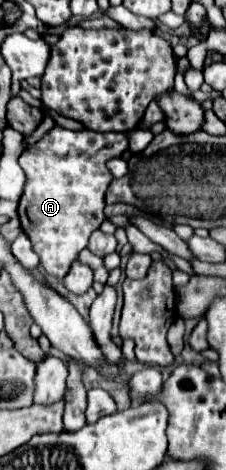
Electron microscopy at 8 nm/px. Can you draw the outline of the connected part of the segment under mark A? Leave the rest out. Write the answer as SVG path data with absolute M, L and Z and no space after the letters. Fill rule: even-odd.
M55 126L19 156L19 166L27 174L19 218L47 274L65 278L71 262L105 220L105 190L113 180L105 162L121 156L127 148L129 138L125 132L67 130Z

